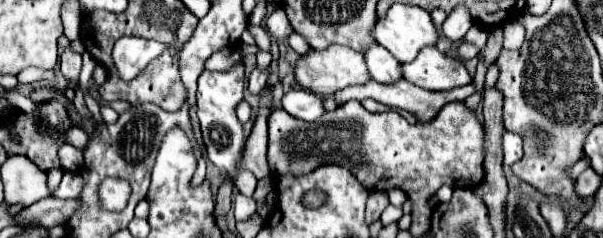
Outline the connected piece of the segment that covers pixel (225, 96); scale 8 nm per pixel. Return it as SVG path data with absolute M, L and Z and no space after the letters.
M233 68L227 72L203 72L197 84L199 84L197 86L197 116L201 122L201 134L207 148L207 156L219 170L223 170L225 174L233 178L233 184L237 186L239 192L243 192L245 196L253 196L257 178L253 176L253 172L239 166L243 158L245 140L247 140L243 132L243 124L239 122L235 114L235 108L243 100L243 92L245 92L243 68Z

